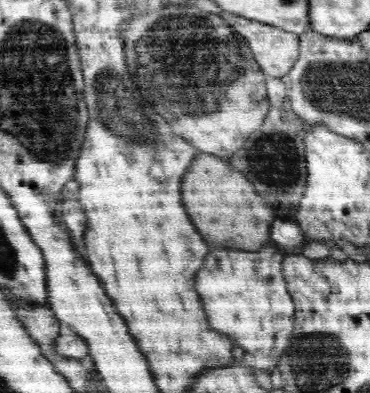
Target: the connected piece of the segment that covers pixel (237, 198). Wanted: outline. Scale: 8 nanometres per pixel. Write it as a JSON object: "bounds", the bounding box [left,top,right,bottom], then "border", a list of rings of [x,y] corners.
{"bounds":[181,152,275,252],"border":[[[200,152],[181,182],[183,206],[209,246],[256,252],[269,242],[269,226],[273,224],[275,214],[255,192],[253,184],[229,164],[228,159]]]}

